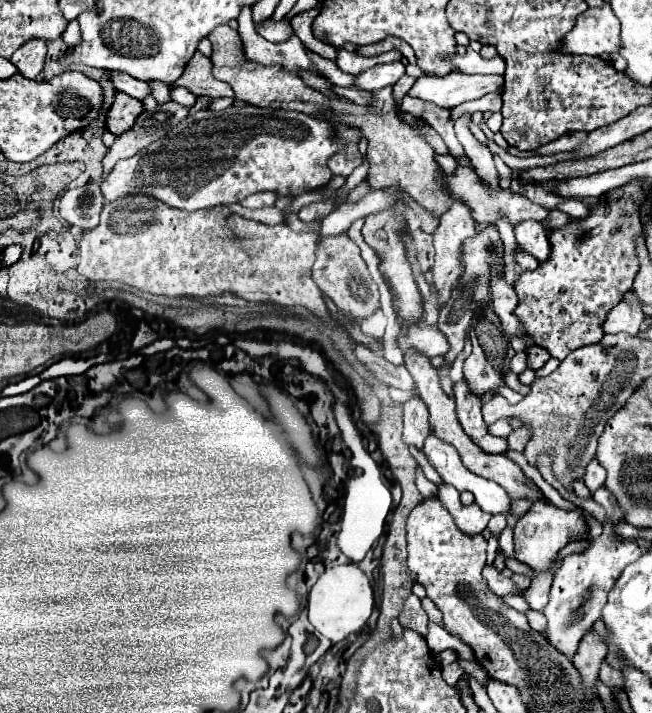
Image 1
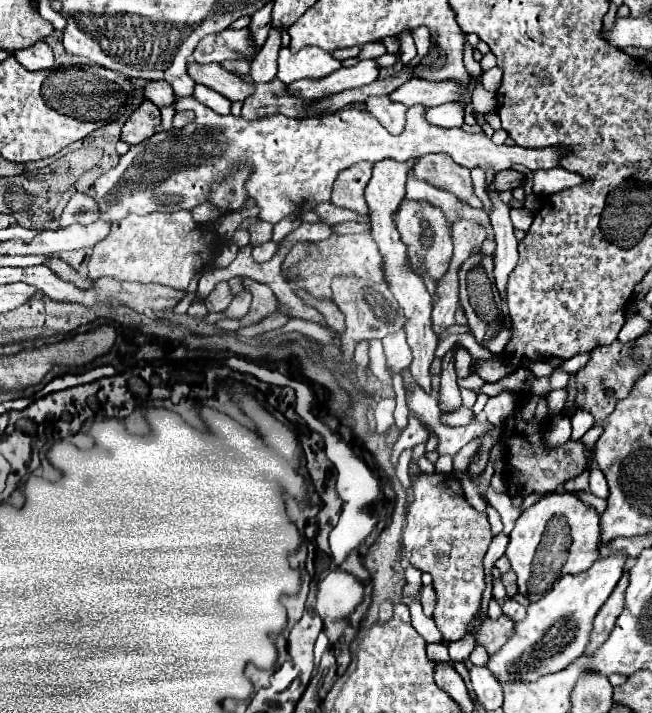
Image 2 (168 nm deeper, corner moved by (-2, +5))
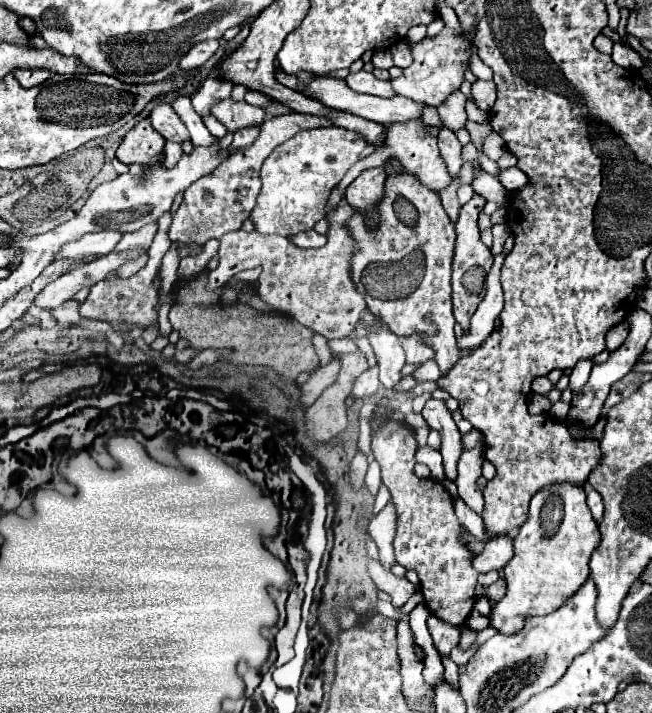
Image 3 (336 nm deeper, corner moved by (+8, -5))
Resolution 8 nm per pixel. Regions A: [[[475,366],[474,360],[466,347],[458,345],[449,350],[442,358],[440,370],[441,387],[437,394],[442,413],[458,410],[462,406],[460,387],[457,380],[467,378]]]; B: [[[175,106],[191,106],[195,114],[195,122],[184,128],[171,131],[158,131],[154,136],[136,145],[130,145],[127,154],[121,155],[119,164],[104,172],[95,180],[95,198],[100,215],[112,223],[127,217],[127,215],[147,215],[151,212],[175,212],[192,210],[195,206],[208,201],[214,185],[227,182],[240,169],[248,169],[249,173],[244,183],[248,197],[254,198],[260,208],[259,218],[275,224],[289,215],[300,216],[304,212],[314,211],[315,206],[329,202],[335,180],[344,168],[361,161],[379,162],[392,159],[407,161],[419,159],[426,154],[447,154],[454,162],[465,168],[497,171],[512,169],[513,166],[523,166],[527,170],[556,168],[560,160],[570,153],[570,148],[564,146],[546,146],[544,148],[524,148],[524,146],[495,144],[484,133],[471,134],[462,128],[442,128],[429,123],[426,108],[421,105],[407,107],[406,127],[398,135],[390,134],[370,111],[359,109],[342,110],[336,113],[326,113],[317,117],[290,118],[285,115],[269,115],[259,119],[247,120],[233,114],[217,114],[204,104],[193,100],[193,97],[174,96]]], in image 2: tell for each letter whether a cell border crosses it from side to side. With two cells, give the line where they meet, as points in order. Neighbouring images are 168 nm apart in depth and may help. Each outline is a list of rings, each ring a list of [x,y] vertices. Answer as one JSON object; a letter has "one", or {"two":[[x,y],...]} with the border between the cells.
{"A":{"two":[[456,347],[453,359],[457,379]]},"B":"one"}

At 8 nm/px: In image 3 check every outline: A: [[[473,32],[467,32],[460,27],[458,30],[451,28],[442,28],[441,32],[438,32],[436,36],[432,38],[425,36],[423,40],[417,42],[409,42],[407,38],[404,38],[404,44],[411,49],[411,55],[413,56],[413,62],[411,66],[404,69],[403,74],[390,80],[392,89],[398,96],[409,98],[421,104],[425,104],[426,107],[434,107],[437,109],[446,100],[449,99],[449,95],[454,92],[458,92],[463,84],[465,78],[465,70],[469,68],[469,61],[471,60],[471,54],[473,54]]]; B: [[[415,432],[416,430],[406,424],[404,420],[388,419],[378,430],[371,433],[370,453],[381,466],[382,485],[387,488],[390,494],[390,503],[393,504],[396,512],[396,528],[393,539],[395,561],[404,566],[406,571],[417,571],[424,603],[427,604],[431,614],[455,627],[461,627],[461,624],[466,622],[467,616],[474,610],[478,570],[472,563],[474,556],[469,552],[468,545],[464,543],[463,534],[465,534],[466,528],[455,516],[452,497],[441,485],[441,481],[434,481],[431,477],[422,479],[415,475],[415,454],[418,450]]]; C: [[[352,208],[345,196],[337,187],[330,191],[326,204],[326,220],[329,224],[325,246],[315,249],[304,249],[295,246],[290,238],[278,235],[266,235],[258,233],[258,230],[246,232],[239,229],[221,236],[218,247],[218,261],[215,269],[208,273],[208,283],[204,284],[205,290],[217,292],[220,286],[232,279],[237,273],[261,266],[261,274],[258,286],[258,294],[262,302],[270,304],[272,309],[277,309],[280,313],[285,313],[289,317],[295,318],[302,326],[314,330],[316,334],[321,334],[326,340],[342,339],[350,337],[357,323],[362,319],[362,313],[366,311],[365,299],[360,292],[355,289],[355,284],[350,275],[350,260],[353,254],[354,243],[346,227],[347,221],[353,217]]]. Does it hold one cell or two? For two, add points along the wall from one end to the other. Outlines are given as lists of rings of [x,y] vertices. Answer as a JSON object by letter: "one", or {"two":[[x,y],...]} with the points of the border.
{"A":"one","B":"one","C":"one"}

